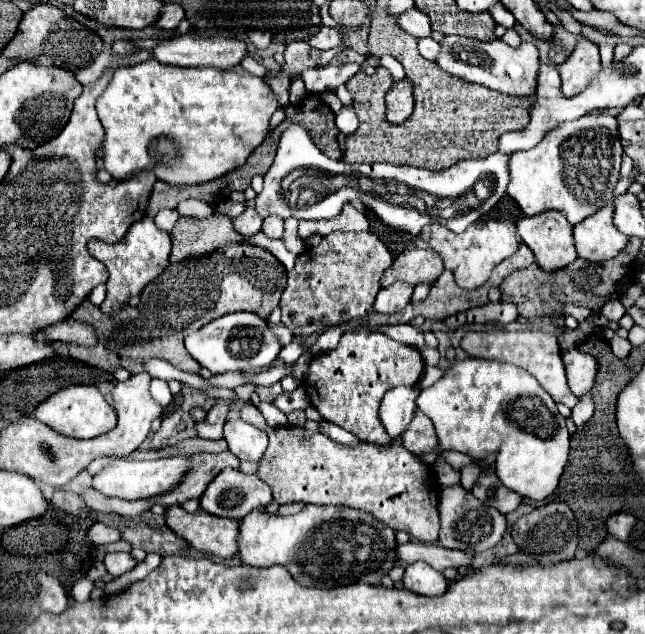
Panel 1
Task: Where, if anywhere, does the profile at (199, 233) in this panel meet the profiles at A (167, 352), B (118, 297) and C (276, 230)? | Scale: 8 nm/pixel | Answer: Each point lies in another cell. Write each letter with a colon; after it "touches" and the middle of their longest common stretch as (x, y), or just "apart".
A: touches (207, 253)
B: touches (171, 247)
C: apart

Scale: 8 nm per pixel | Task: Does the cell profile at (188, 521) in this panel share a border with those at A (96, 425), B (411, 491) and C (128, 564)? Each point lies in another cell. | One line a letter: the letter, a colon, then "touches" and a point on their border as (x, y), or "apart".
A: apart
B: apart
C: apart

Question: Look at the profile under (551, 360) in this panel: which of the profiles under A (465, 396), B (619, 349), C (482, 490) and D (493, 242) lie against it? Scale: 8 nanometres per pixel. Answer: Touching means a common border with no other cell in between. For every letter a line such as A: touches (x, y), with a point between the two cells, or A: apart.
A: touches (518, 367)
B: apart
C: apart
D: apart

